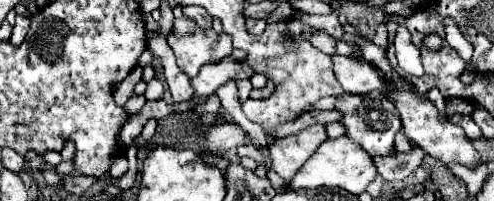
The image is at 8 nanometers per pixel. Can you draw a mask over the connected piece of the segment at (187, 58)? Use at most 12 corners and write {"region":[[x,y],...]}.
{"region":[[174,19],[168,45],[194,77],[232,53],[228,33]]}

